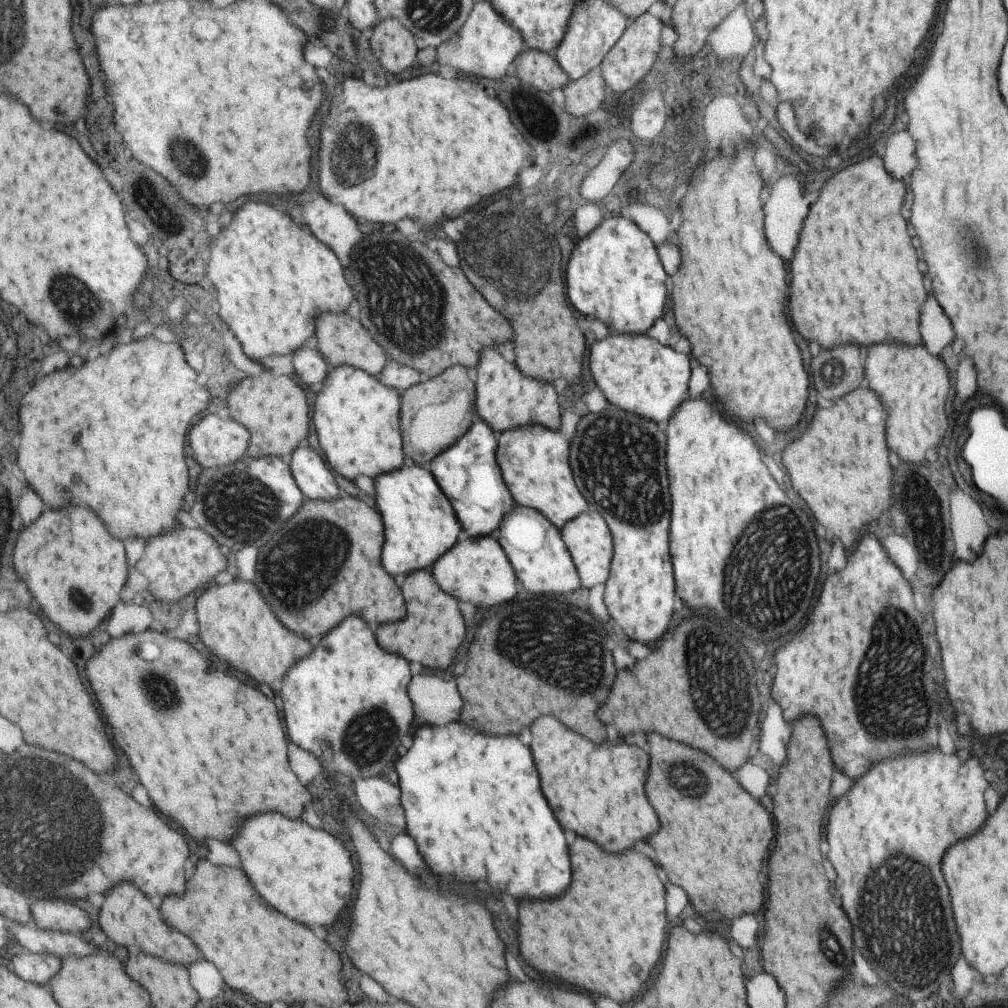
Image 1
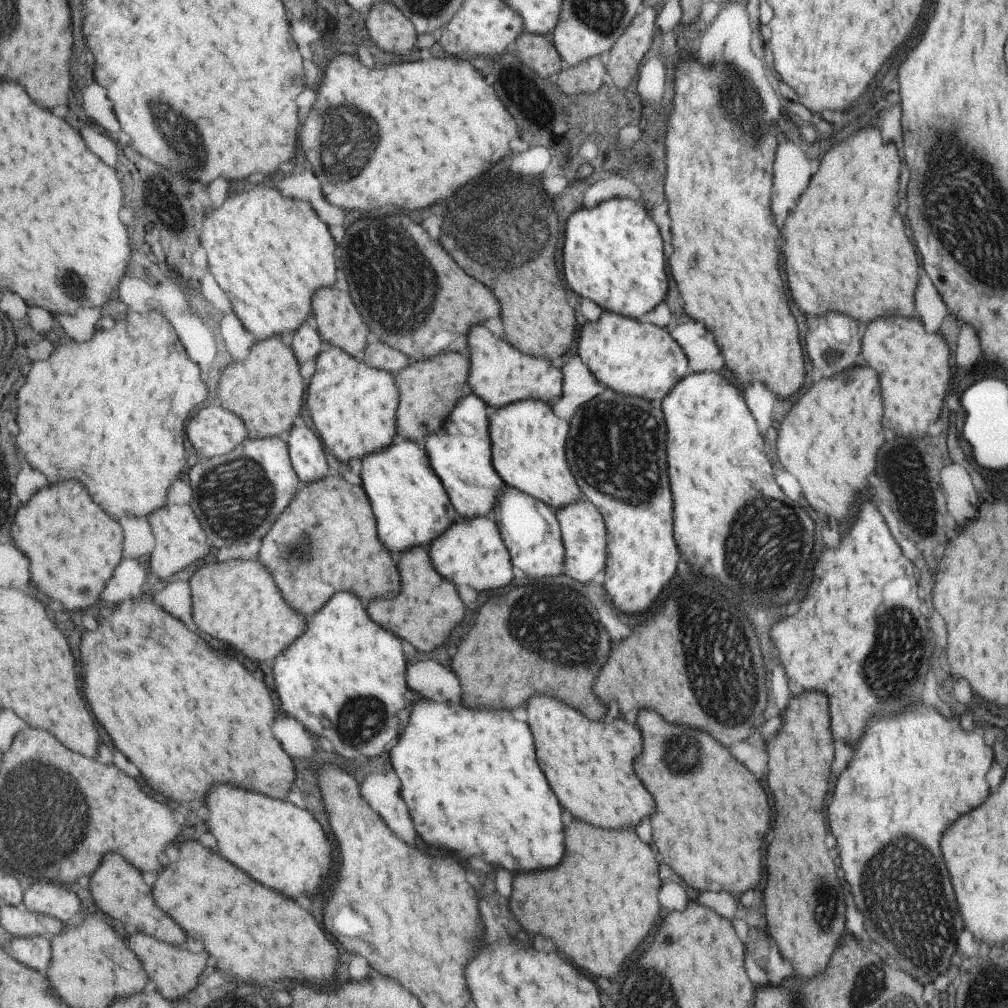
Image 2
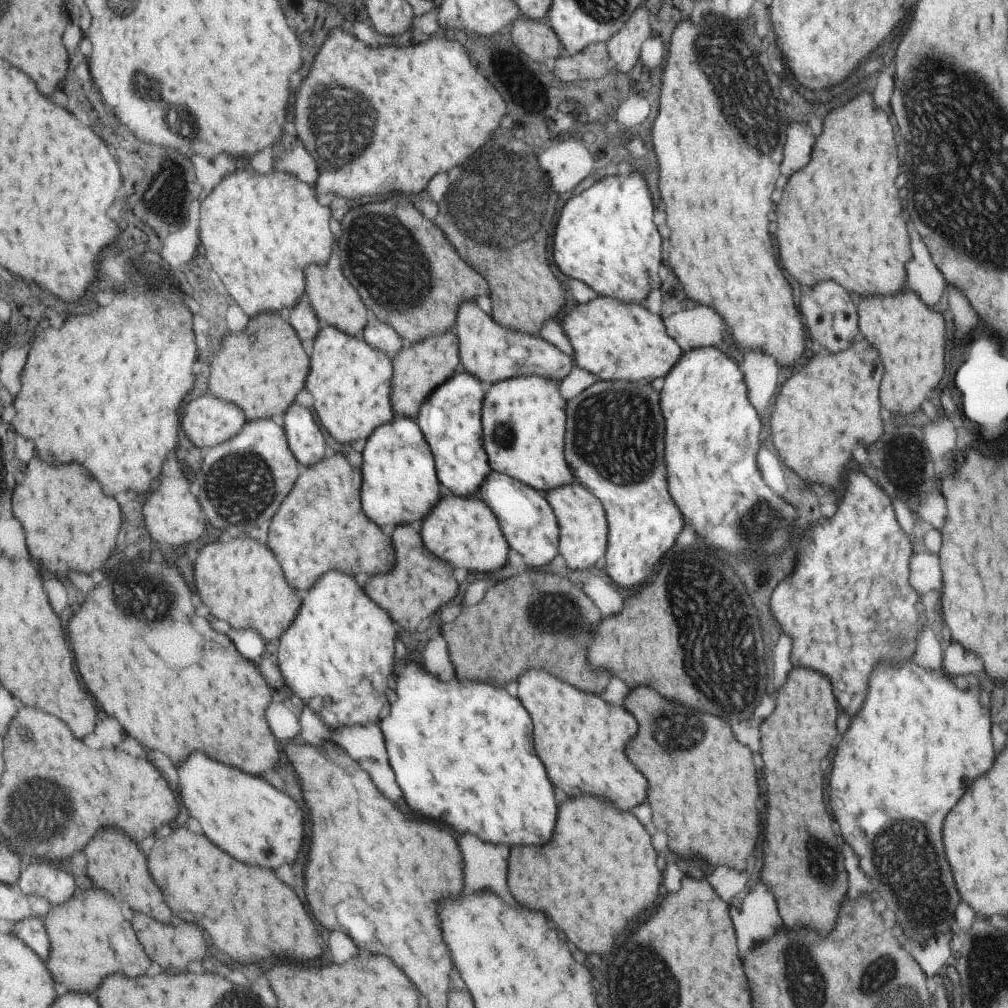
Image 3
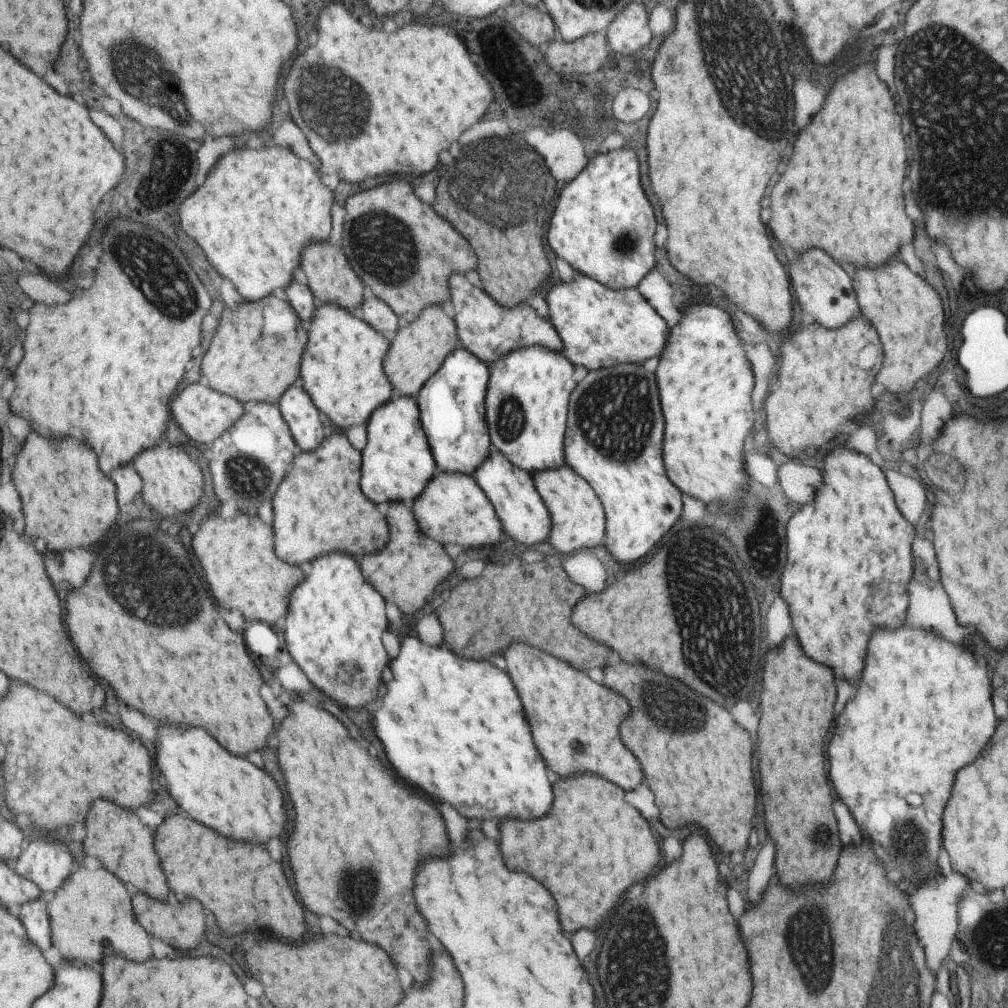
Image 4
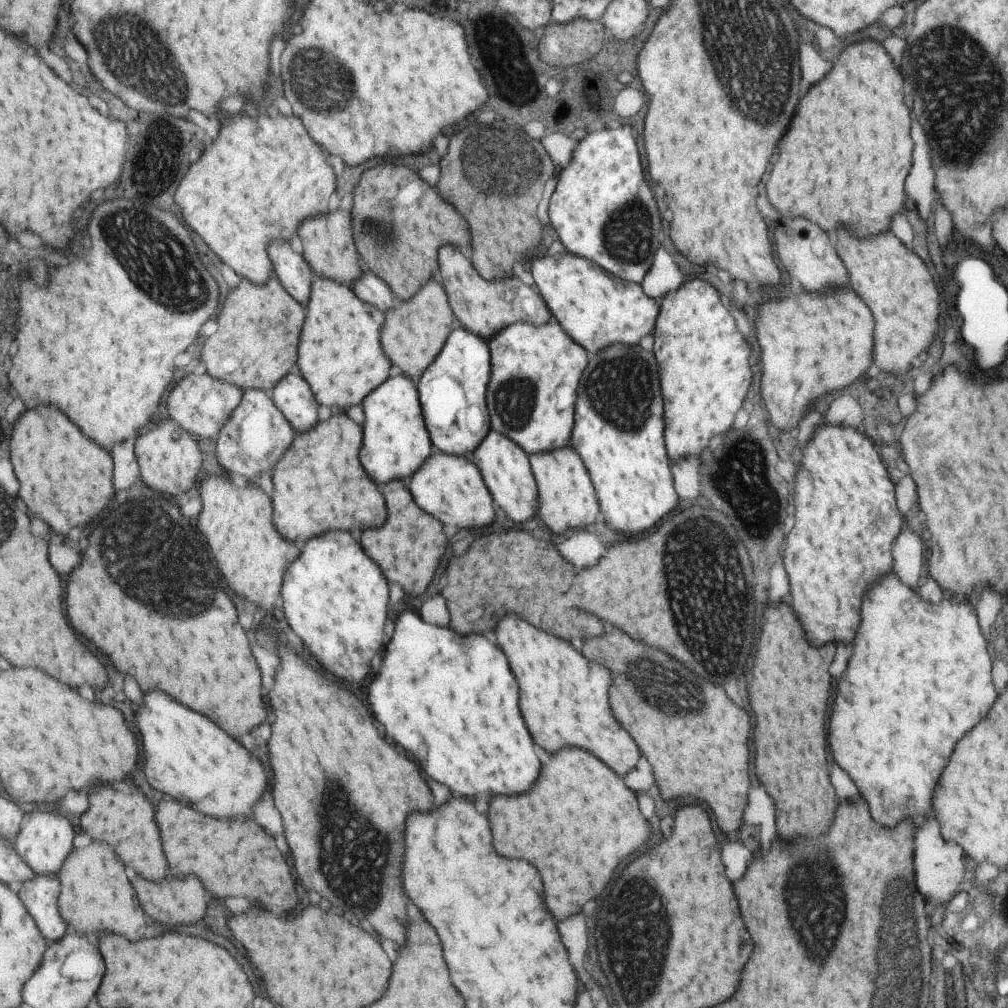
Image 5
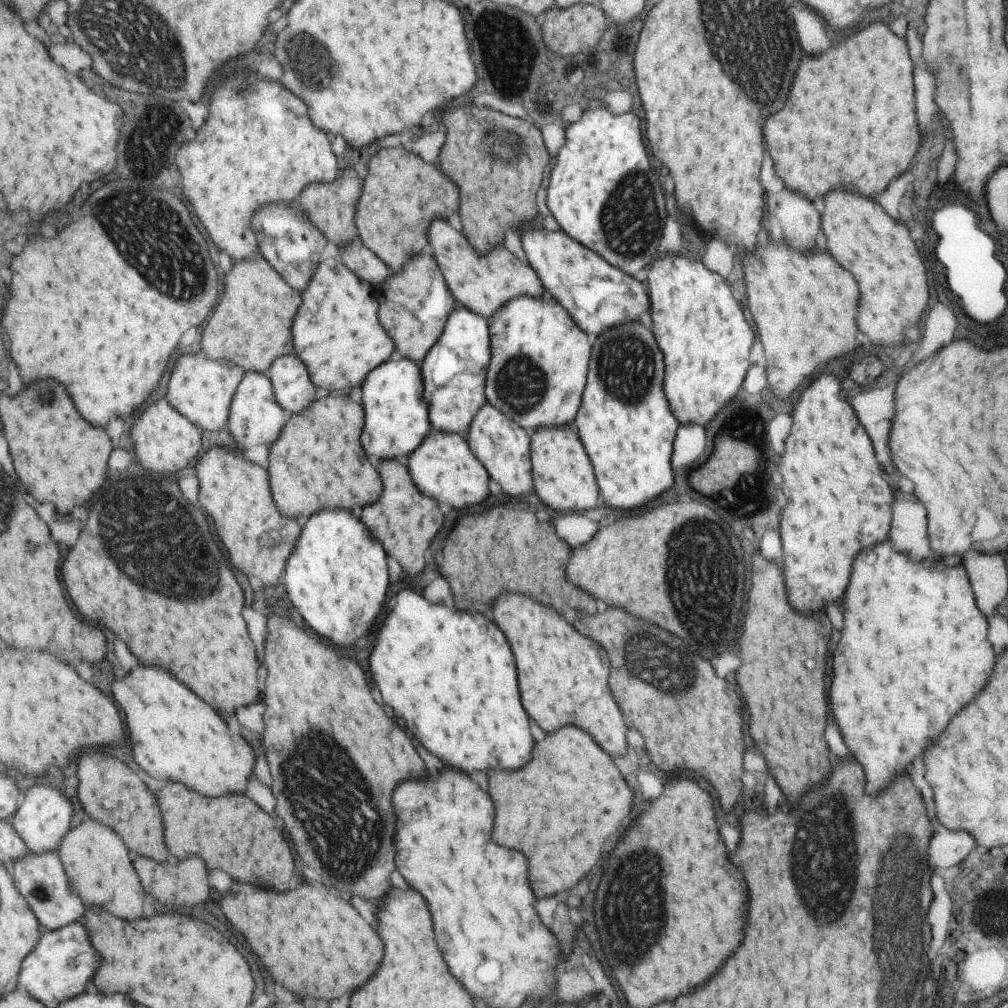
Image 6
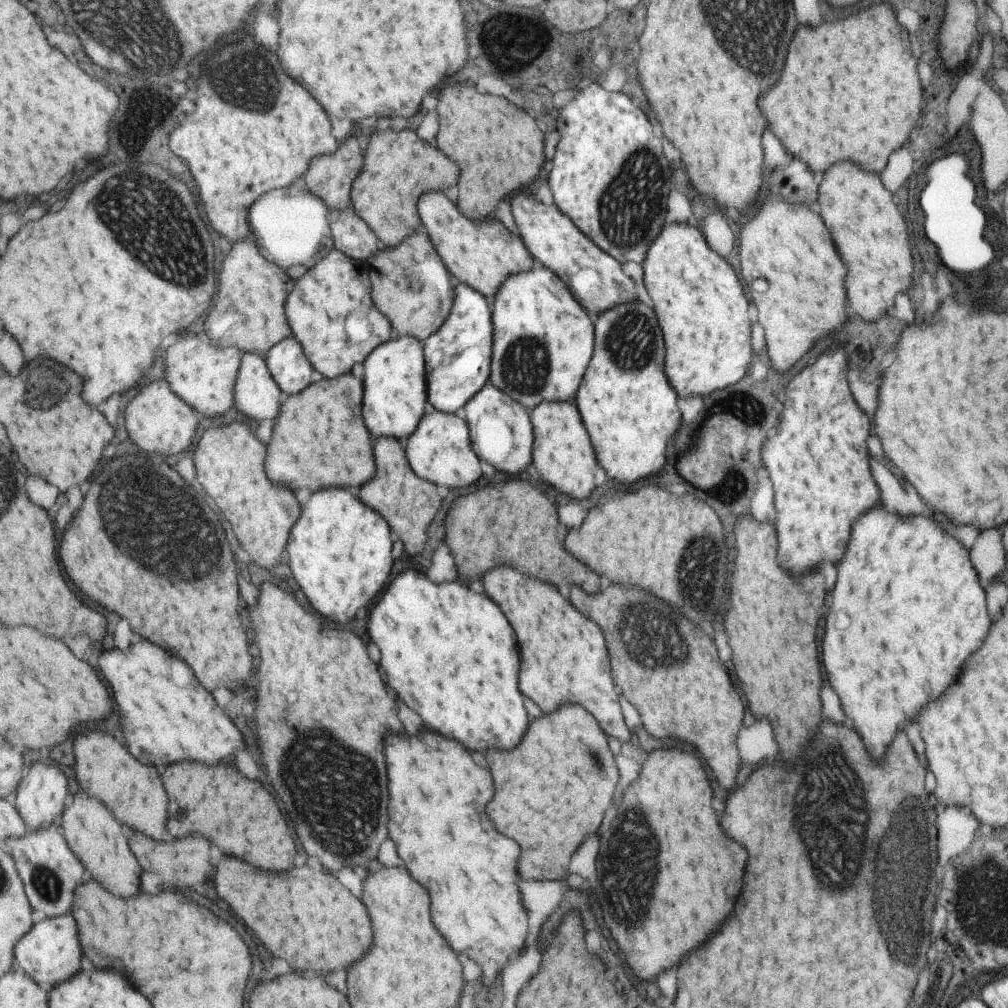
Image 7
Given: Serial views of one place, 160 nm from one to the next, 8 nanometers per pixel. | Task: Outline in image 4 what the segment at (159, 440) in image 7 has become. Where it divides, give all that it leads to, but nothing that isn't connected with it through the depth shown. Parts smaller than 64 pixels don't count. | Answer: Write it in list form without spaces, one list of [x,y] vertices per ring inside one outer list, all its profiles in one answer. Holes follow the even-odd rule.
[[[174,445],[170,448],[159,448],[145,451],[143,456],[137,456],[137,472],[141,475],[144,482],[142,490],[142,496],[145,504],[157,514],[161,512],[163,516],[169,516],[169,518],[175,518],[175,516],[187,516],[189,512],[193,512],[199,502],[203,500],[205,496],[205,478],[203,478],[203,470],[199,468],[199,464],[182,449],[183,446]]]

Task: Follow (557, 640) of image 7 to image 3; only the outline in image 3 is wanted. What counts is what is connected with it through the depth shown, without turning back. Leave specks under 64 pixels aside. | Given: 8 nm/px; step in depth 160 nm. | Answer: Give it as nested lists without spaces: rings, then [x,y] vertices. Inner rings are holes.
[[[545,671],[525,672],[525,676],[517,680],[517,698],[527,710],[533,724],[535,754],[545,766],[547,778],[555,788],[563,790],[567,796],[583,796],[571,792],[587,792],[591,796],[599,796],[623,812],[643,802],[647,780],[627,762],[623,754],[624,746],[629,740],[633,740],[639,731],[639,724],[630,713],[621,707],[606,703],[597,695],[581,692],[580,689],[573,688]]]

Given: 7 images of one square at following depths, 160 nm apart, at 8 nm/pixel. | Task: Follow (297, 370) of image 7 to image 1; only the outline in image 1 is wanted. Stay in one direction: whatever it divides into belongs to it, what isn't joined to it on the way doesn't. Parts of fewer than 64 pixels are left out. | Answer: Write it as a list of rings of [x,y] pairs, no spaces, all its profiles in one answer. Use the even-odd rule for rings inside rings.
[[[301,446],[288,460],[297,484],[309,500],[332,501],[341,498],[343,490],[337,486],[331,467],[313,448]]]

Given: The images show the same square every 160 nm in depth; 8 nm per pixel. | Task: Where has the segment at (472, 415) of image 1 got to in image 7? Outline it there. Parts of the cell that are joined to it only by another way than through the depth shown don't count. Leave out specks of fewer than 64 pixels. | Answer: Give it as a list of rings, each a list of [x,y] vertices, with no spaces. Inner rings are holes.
[[[415,231],[395,248],[382,245],[379,254],[373,256],[369,264],[371,264],[369,272],[373,272],[373,298],[377,300],[377,308],[381,308],[385,316],[389,316],[396,335],[415,336],[417,340],[425,342],[429,336],[441,330],[441,326],[445,324],[452,312],[455,289],[453,289],[453,280],[449,276],[450,271],[446,268],[444,261],[437,253],[436,246],[432,244],[426,232]]]

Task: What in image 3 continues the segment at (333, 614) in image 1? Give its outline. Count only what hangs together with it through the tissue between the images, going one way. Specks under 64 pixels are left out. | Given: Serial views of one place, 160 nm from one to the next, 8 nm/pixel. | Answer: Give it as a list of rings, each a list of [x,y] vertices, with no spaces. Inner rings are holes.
[[[335,453],[330,458],[325,458],[323,462],[317,463],[315,467],[307,468],[301,474],[301,480],[297,480],[297,488],[293,488],[293,496],[285,500],[285,504],[281,506],[281,512],[277,511],[273,517],[273,528],[269,530],[269,548],[273,548],[277,560],[281,560],[286,579],[291,582],[296,591],[311,590],[325,572],[351,572],[355,577],[359,574],[386,575],[394,570],[397,564],[394,540],[389,536],[391,533],[365,516],[361,506],[361,484],[363,484],[361,470],[355,470],[343,454]]]

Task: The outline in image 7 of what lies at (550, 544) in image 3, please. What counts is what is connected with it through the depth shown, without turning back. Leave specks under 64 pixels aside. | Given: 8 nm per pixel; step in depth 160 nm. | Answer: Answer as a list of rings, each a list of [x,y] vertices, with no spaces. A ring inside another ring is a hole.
[[[489,382],[464,409],[477,456],[492,465],[500,478],[517,477],[523,472],[531,462],[531,416],[527,416],[523,406],[507,398],[497,384],[493,386],[493,382]]]

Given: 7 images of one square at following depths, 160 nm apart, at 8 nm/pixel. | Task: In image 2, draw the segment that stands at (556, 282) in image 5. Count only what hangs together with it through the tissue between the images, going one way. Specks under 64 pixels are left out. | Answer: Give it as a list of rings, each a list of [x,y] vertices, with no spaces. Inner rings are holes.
[[[603,311],[598,322],[586,322],[581,328],[577,356],[607,388],[625,396],[639,396],[655,402],[687,374],[687,360],[671,334],[651,323]]]

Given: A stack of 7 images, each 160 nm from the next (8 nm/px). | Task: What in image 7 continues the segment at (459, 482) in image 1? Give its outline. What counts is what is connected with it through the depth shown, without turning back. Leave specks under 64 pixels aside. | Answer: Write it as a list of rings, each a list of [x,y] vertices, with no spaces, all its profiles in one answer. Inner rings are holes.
[[[459,283],[455,289],[452,312],[439,332],[424,342],[428,369],[428,403],[430,407],[454,414],[464,408],[490,382],[492,376],[495,324],[493,301],[477,288]]]

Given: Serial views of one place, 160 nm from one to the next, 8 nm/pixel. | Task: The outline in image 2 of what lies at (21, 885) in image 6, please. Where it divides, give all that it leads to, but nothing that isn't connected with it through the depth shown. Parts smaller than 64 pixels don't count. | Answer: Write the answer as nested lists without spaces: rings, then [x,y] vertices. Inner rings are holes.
[[[17,937],[11,941],[9,952],[22,965],[47,976],[52,961],[52,941],[45,937]]]

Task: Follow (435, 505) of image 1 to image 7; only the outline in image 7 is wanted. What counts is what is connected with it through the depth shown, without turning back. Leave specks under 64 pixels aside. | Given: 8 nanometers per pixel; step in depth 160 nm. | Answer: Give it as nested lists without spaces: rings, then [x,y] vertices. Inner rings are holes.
[[[396,335],[393,342],[381,344],[373,356],[365,362],[365,374],[367,374],[367,390],[365,390],[365,422],[369,432],[375,438],[391,436],[405,443],[417,431],[425,412],[429,410],[428,403],[428,369],[425,359],[424,342],[417,340],[415,336]]]

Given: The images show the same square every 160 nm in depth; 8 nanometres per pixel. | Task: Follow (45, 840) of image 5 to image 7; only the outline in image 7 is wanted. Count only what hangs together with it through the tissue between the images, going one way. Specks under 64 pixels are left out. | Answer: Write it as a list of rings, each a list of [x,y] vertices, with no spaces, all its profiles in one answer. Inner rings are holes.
[[[33,764],[27,769],[24,779],[12,798],[21,818],[26,822],[29,830],[37,831],[41,828],[51,826],[57,820],[57,816],[63,814],[65,804],[67,804],[67,794],[69,794],[69,782],[67,776],[57,768],[57,766],[47,766],[47,764]]]

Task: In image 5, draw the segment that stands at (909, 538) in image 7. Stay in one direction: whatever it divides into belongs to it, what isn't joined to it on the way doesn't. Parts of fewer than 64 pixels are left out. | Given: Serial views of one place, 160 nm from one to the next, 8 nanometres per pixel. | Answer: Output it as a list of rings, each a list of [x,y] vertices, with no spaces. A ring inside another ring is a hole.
[[[895,574],[885,580],[885,584],[877,584],[873,592],[869,592],[869,600],[865,600],[865,620],[861,620],[861,632],[857,632],[857,644],[853,644],[853,654],[847,662],[847,668],[843,672],[843,680],[837,686],[837,700],[833,700],[833,724],[829,724],[829,750],[833,756],[833,762],[847,772],[847,776],[853,780],[857,792],[863,796],[865,804],[869,804],[869,812],[873,812],[873,820],[881,824],[883,828],[893,828],[897,822],[904,818],[919,818],[932,814],[931,792],[937,784],[939,774],[943,772],[945,764],[949,762],[949,754],[953,752],[957,740],[961,740],[991,708],[995,702],[995,689],[992,685],[991,658],[985,652],[985,640],[979,632],[975,610],[967,602],[953,604],[949,598],[945,598],[939,606],[923,602],[915,592],[905,588]]]

